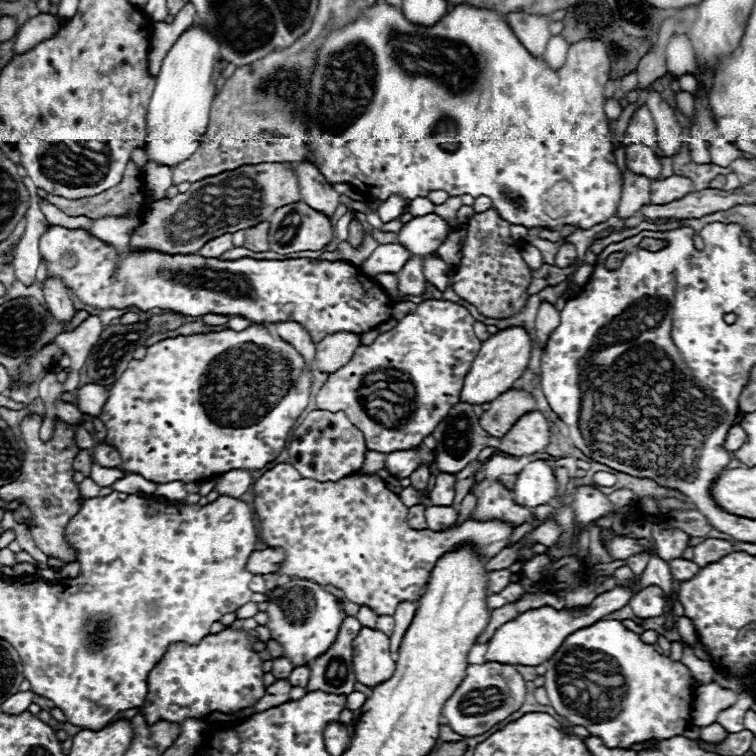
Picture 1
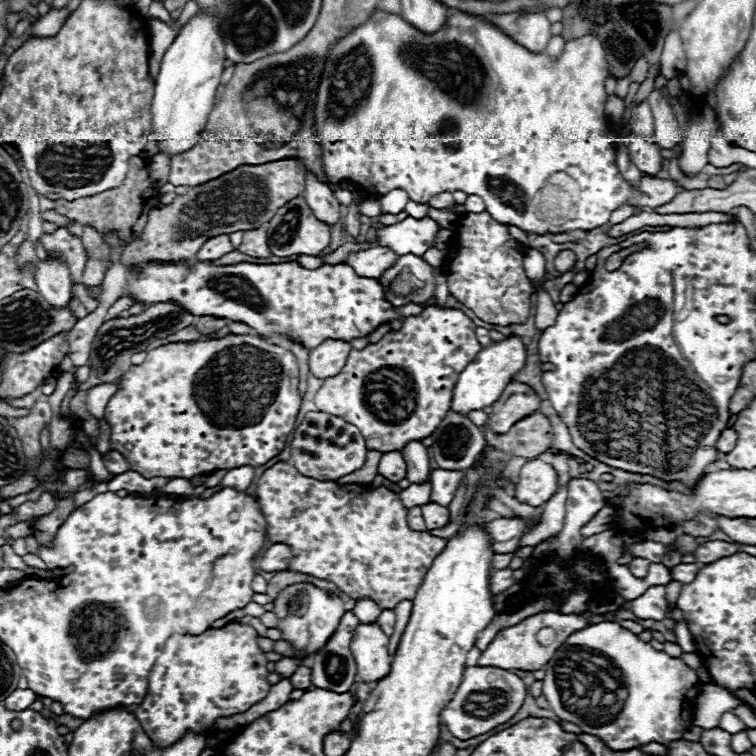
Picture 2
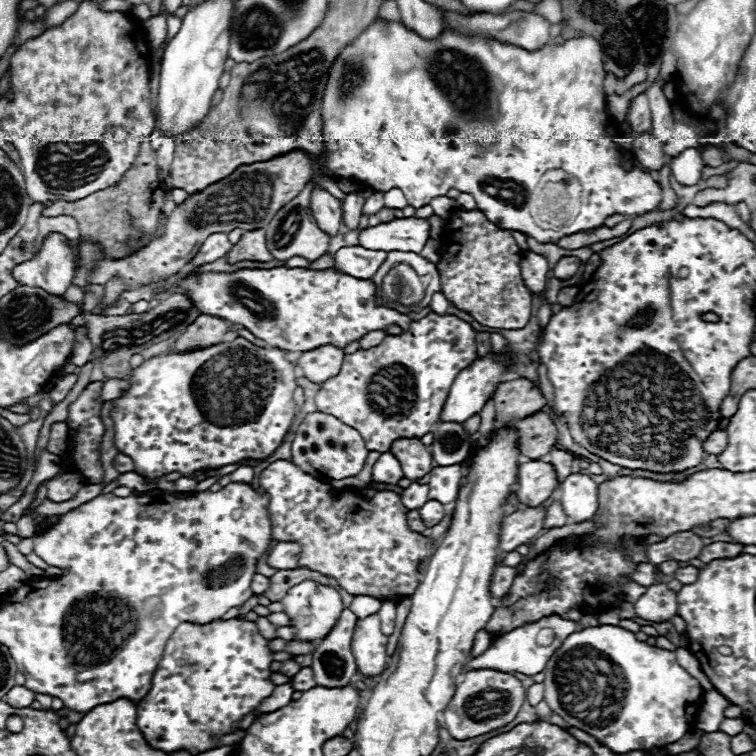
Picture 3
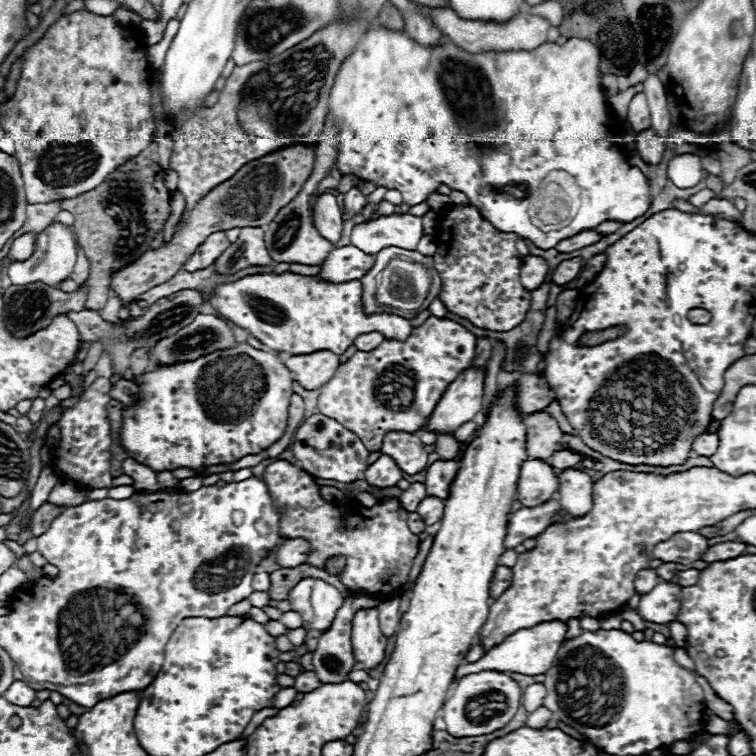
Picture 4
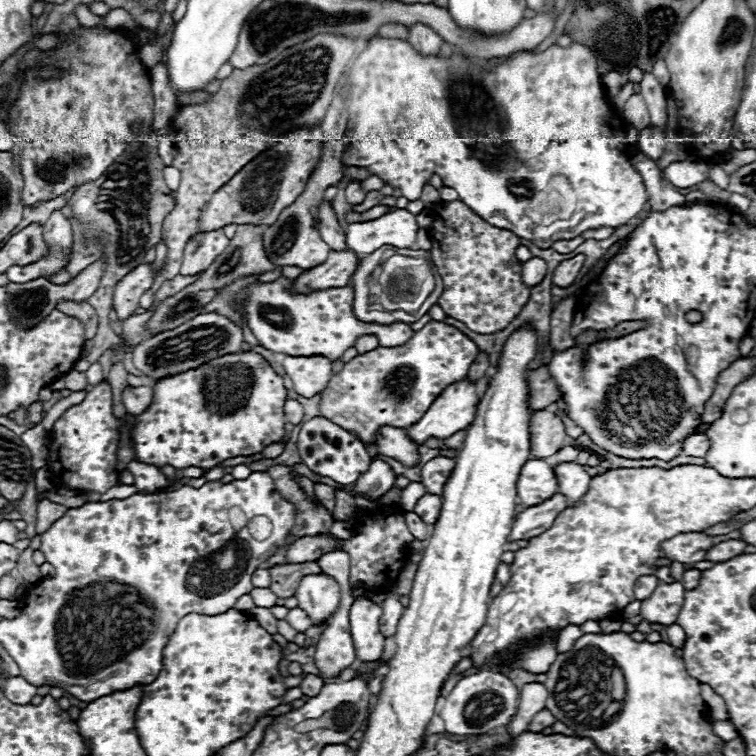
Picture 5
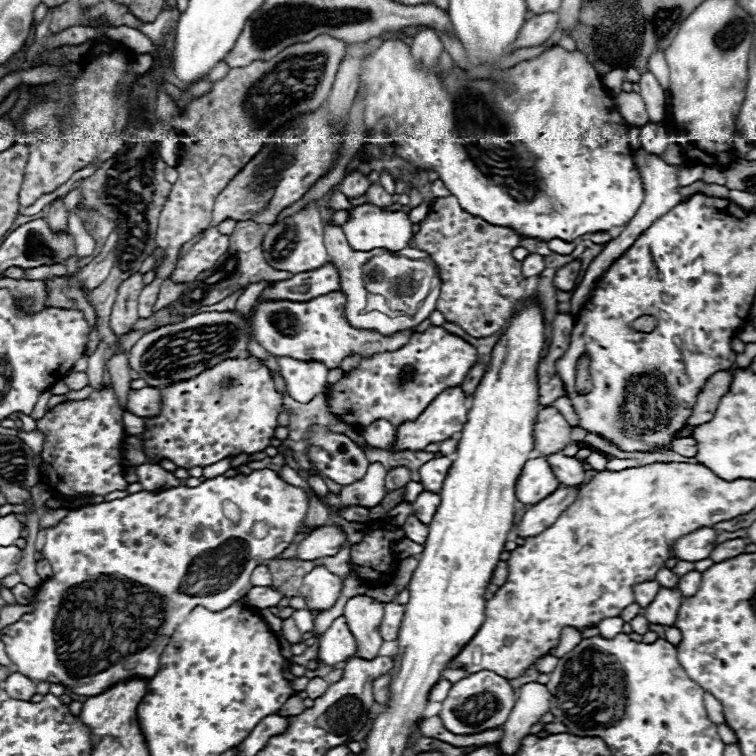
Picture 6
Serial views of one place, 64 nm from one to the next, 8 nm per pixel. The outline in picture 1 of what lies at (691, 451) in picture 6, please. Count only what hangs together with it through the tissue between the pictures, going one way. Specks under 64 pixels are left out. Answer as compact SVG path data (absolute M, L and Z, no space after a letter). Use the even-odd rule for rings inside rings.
M740 424L732 426L730 432L728 432L728 438L726 438L726 450L728 450L728 452L738 450L738 448L746 442L746 438L748 438L748 434L746 434L746 430L744 430Z

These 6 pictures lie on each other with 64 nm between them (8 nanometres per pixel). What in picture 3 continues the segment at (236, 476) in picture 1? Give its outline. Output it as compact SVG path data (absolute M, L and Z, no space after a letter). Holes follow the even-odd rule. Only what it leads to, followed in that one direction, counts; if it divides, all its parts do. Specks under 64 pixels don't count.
M240 466L238 470L230 472L230 482L244 482L250 484L254 480L254 468L252 466Z

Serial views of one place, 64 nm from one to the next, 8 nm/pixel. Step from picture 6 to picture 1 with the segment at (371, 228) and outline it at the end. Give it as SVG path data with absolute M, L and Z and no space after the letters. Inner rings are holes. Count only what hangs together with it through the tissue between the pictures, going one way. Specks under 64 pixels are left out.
M426 214L410 220L398 234L398 244L404 244L412 254L436 252L446 236L452 232L450 224L438 214Z

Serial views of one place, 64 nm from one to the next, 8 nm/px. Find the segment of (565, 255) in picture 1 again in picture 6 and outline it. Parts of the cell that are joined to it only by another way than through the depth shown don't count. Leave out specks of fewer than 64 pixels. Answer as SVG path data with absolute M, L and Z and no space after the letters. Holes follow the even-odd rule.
M580 260L568 262L568 264L564 264L562 268L558 268L558 270L556 270L554 286L556 286L558 290L564 290L564 292L574 290L578 276L580 276Z

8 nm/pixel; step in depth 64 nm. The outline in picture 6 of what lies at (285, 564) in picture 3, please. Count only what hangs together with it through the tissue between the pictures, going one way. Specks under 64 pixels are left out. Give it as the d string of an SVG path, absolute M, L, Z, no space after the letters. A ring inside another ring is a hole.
M322 526L310 532L296 550L298 560L316 560L324 556L334 556L346 544L344 534L336 526Z

